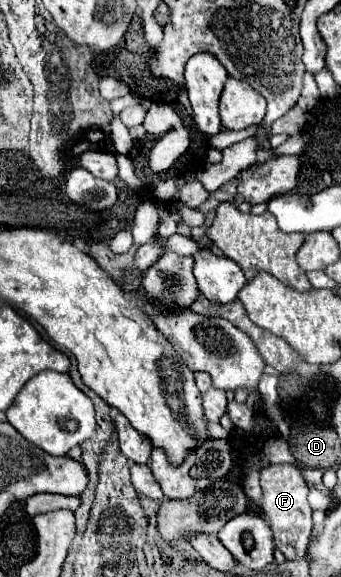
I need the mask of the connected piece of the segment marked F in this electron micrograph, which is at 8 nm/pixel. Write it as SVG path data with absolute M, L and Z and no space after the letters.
M270 464L262 468L260 484L262 484L260 510L274 532L276 548L286 556L286 560L304 558L312 530L312 508L308 504L308 486L302 478L300 468L294 468L290 464Z

